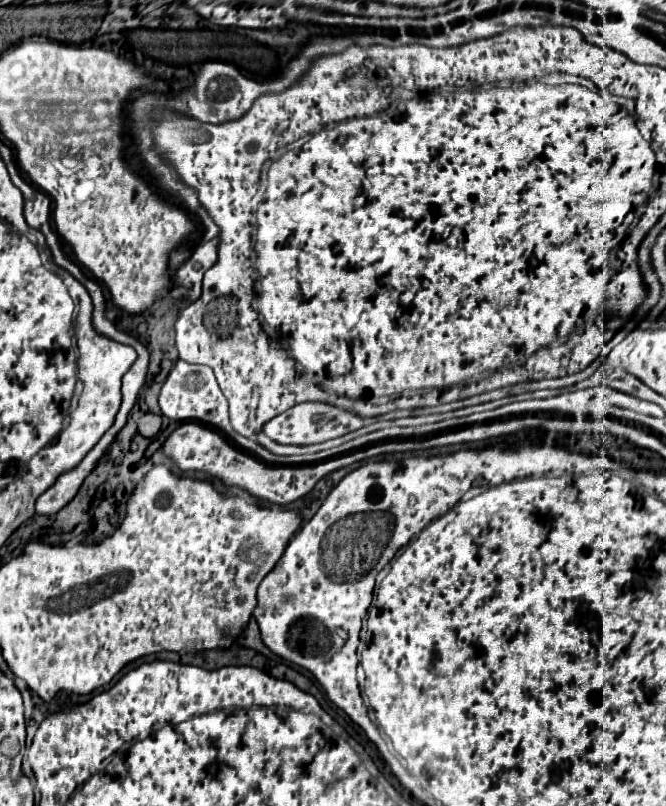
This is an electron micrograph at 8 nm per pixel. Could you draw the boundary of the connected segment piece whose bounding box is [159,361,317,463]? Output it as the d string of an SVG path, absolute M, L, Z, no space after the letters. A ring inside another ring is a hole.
M177 361L177 365L173 367L173 371L169 373L161 395L159 395L159 409L161 415L173 419L173 421L183 421L183 419L195 419L201 421L205 425L217 427L221 429L227 437L235 439L237 445L241 445L243 449L255 453L257 457L261 457L267 463L313 463L313 459L317 459L317 453L313 455L295 455L295 457L281 457L281 455L273 455L269 451L265 451L265 447L261 447L259 443L253 443L251 439L245 439L243 435L237 435L237 431L233 431L231 423L229 423L229 411L227 411L227 399L221 393L213 371L207 365L189 365L185 361Z

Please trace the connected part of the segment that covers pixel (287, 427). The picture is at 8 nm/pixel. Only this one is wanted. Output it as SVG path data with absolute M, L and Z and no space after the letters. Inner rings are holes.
M307 401L301 405L291 407L289 411L277 415L275 419L271 419L263 431L265 435L269 435L273 441L283 443L283 445L311 445L311 443L321 443L327 439L335 439L341 437L349 431L355 431L363 425L369 425L375 419L365 419L359 415L353 415L351 411L345 411L341 407L333 407L329 403L321 403L321 401Z

